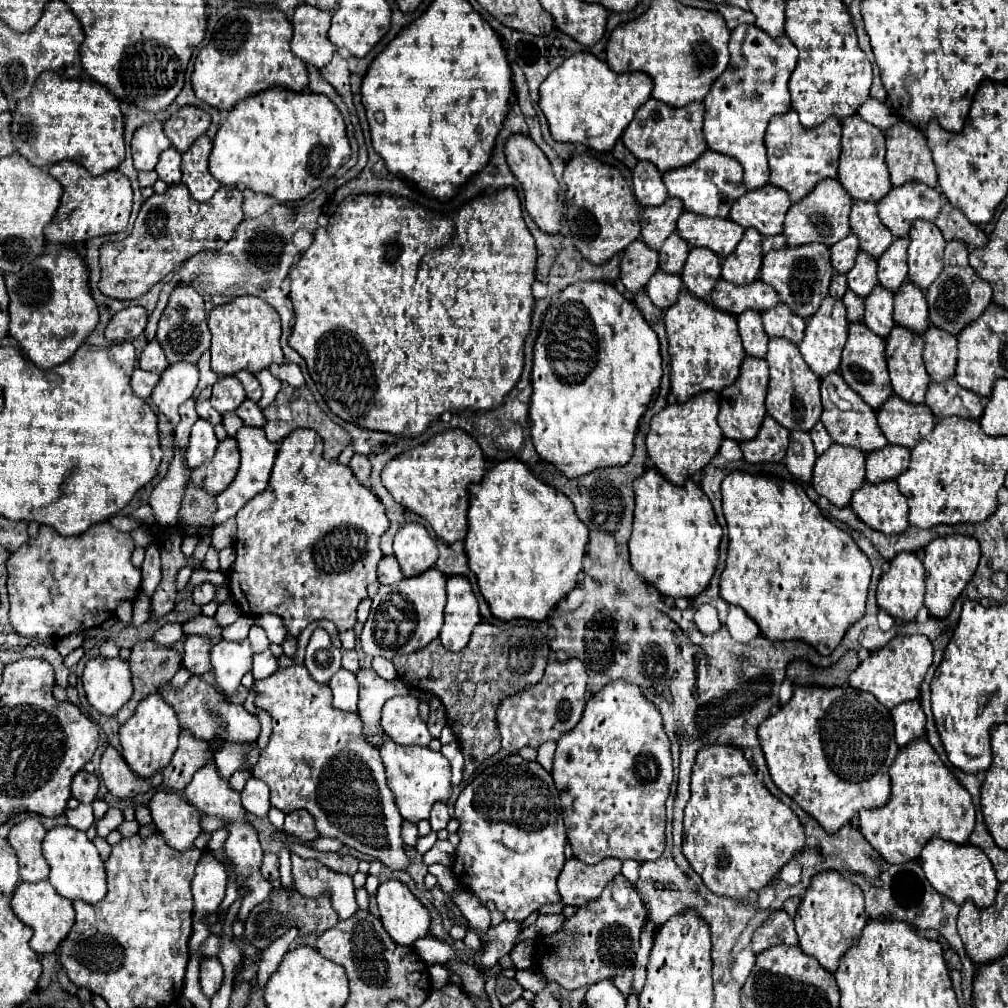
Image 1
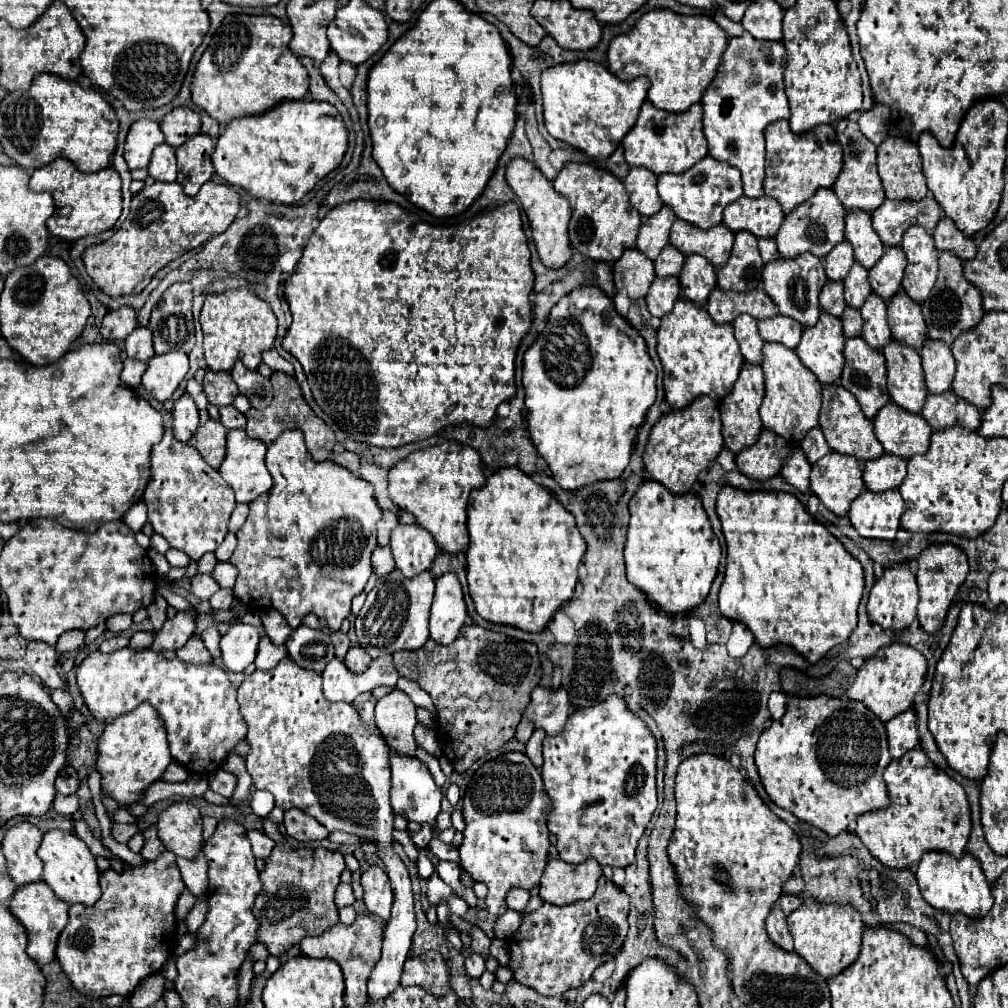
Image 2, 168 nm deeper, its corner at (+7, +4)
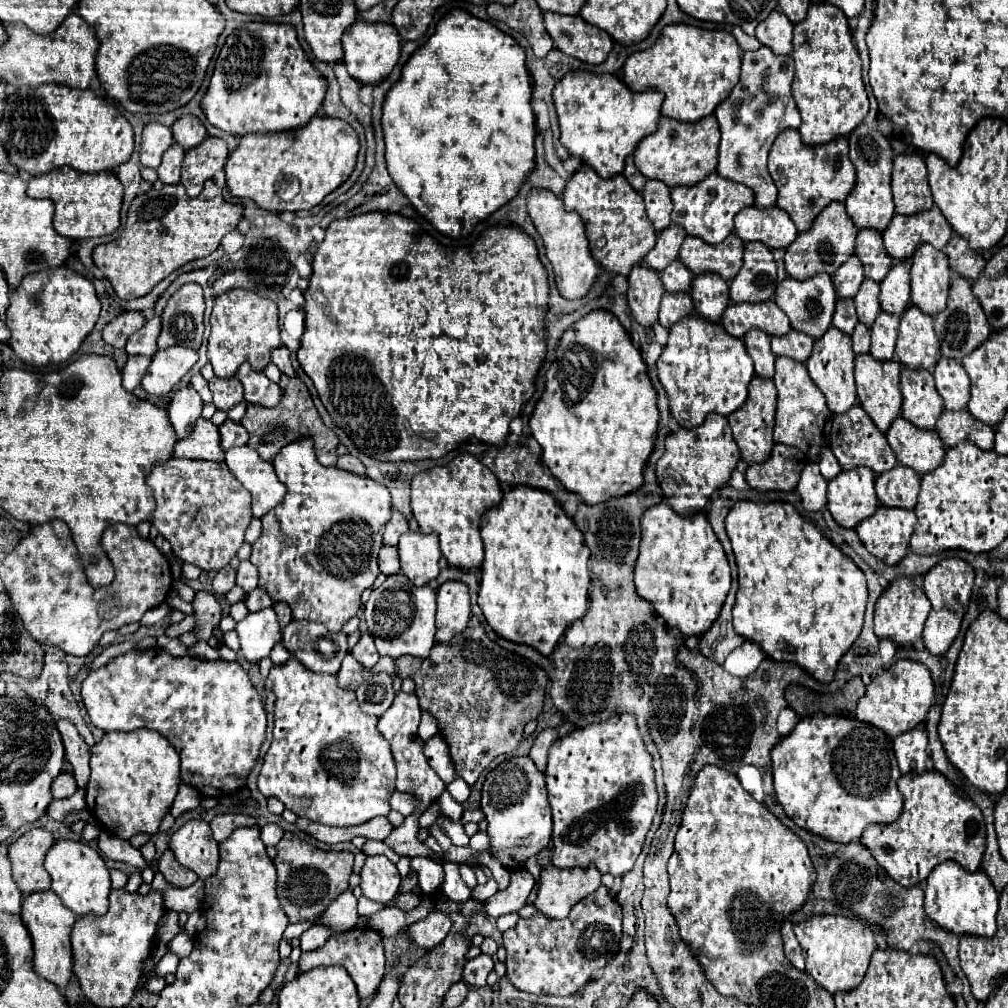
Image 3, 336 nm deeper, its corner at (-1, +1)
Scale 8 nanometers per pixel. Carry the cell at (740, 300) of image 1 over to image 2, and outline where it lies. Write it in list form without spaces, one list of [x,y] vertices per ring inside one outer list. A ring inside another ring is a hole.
[[[717,288],[713,290],[713,294],[709,294],[707,312],[715,322],[727,324],[727,322],[733,322],[743,312],[753,316],[755,320],[761,320],[761,318],[775,316],[779,310],[763,290],[733,292],[733,290]]]

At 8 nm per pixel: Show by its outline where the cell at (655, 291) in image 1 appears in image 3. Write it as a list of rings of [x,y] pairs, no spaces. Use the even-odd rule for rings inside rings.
[[[665,293],[661,301],[659,311],[659,323],[669,329],[673,323],[677,323],[681,317],[693,313],[693,301],[689,293]]]

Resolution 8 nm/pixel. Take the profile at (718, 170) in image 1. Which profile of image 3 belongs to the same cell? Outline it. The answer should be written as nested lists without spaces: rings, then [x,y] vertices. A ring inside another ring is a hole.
[[[711,173],[699,185],[671,189],[671,199],[673,199],[671,221],[683,227],[687,235],[693,235],[693,237],[697,235],[699,239],[705,239],[705,243],[717,245],[733,231],[733,217],[741,209],[753,205],[753,191],[749,191],[741,183],[729,181],[725,177],[719,177],[717,173]]]

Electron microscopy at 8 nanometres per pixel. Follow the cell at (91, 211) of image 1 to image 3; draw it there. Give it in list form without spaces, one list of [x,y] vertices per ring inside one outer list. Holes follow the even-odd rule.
[[[57,167],[45,175],[31,177],[27,185],[31,199],[51,199],[55,203],[55,231],[69,239],[89,239],[109,235],[119,227],[123,185],[113,171],[83,173],[73,167]]]

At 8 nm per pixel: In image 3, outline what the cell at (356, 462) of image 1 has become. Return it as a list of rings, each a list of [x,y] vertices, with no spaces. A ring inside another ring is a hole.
[[[343,455],[343,457],[339,457],[339,459],[337,459],[337,467],[339,467],[339,469],[345,469],[345,471],[351,471],[351,473],[355,473],[355,475],[365,475],[363,463],[361,463],[357,457],[353,457],[353,455]]]

